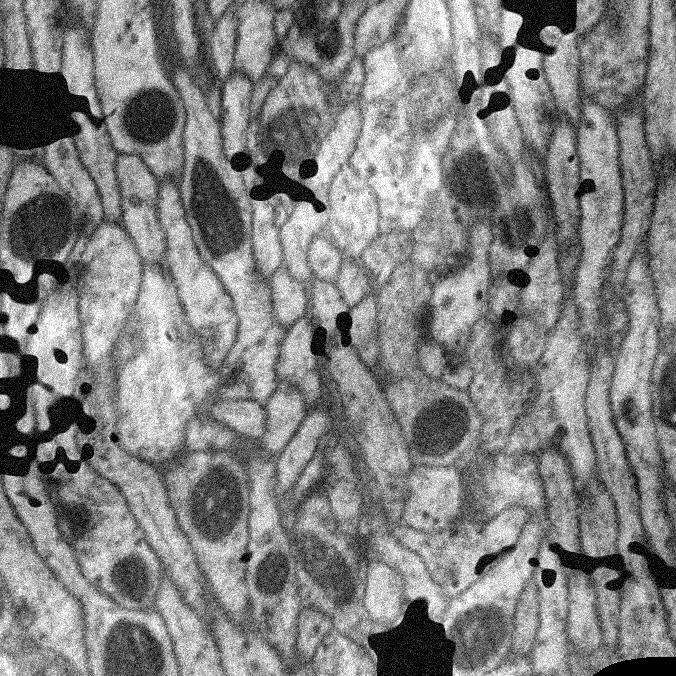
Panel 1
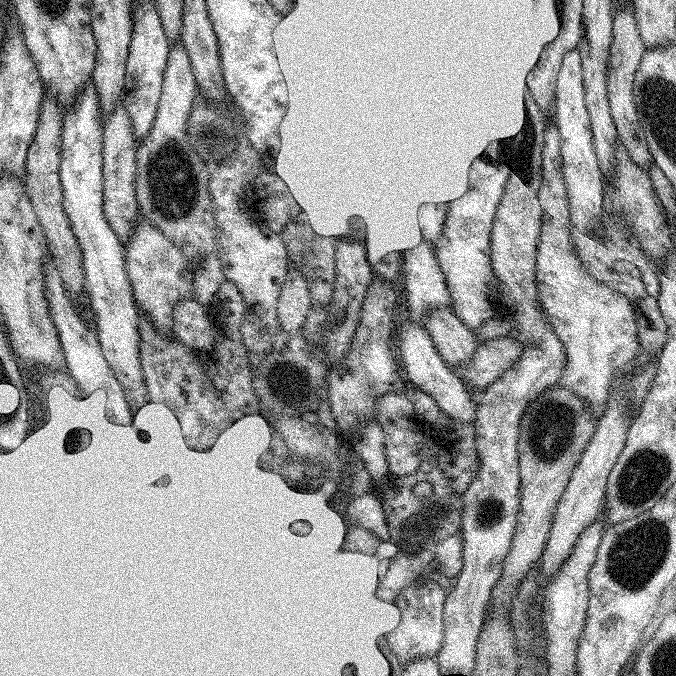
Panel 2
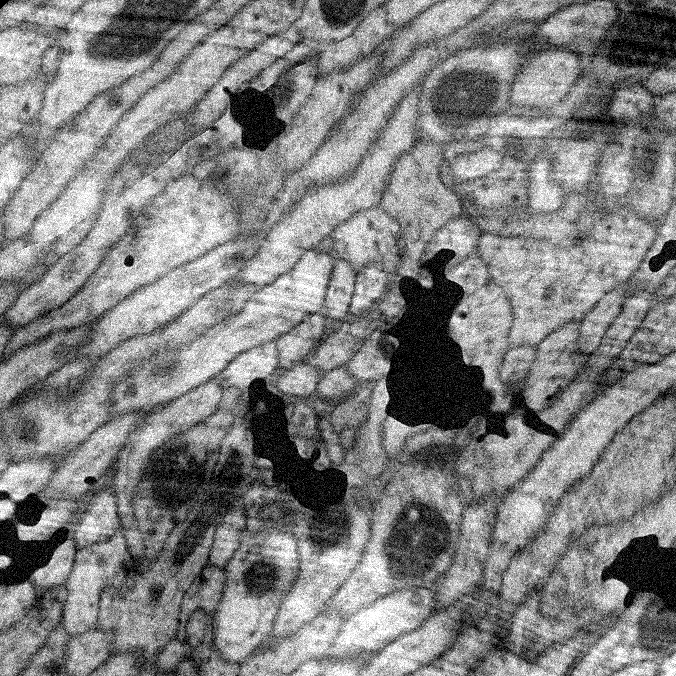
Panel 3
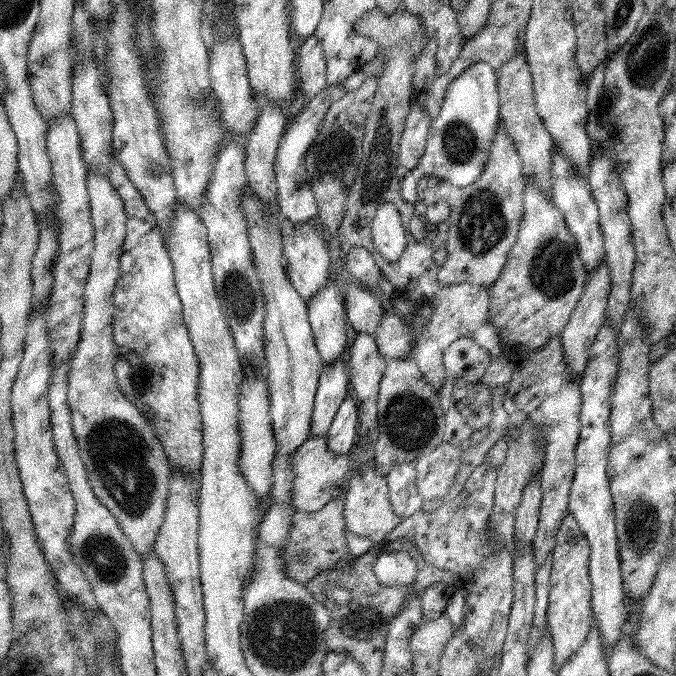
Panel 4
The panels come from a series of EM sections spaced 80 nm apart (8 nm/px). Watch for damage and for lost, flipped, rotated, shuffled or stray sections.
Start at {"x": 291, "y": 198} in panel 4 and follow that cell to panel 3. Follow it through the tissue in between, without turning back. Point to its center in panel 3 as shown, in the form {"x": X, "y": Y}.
{"x": 162, "y": 426}

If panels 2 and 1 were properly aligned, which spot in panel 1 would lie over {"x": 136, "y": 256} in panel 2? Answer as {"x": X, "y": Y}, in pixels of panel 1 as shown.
{"x": 556, "y": 289}

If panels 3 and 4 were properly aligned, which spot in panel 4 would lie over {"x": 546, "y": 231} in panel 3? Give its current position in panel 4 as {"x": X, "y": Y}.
{"x": 431, "y": 574}

